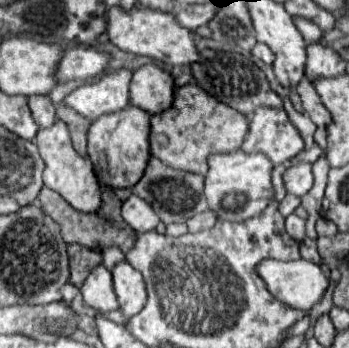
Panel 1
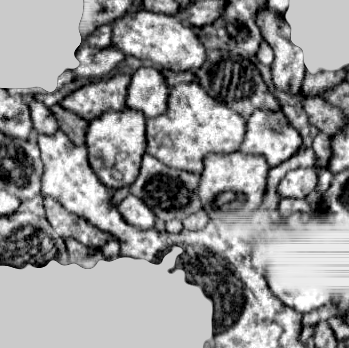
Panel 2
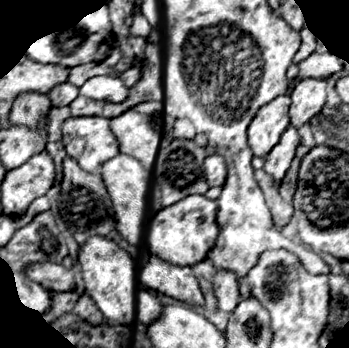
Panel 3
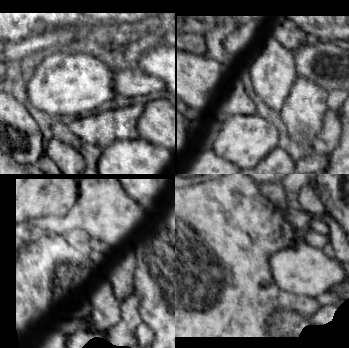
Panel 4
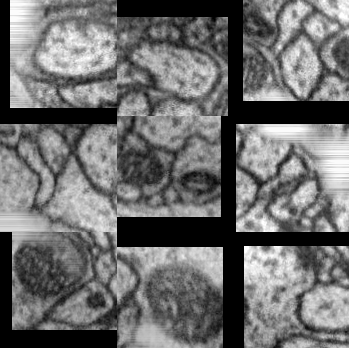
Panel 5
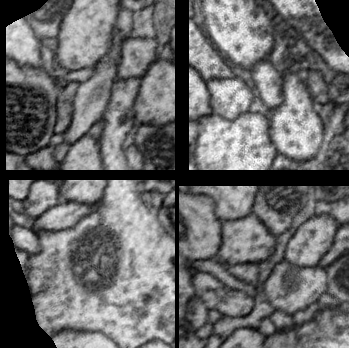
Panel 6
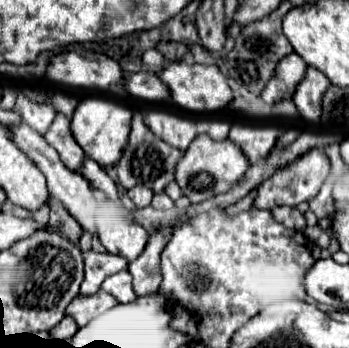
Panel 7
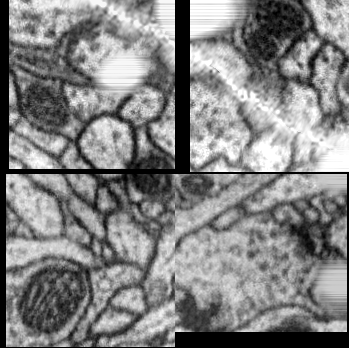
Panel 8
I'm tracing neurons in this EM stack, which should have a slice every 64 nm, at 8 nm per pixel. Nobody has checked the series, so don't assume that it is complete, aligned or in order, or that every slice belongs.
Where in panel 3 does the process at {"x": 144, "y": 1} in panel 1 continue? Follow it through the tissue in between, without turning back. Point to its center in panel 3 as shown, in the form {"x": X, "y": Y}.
{"x": 85, "y": 308}

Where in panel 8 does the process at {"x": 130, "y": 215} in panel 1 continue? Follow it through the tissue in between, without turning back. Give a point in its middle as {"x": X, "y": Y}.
{"x": 152, "y": 209}

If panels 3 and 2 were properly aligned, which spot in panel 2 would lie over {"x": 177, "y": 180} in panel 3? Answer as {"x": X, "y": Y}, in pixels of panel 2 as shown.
{"x": 155, "y": 179}

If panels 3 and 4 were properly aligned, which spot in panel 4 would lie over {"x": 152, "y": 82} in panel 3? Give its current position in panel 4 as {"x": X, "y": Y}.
{"x": 241, "y": 192}

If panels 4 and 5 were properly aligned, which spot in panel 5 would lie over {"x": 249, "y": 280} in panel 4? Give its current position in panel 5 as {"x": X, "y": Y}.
{"x": 273, "y": 316}

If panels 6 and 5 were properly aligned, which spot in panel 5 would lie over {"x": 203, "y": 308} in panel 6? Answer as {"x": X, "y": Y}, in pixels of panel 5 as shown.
{"x": 294, "y": 225}

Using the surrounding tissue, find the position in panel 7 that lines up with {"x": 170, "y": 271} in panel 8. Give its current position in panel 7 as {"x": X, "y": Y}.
{"x": 160, "y": 256}

